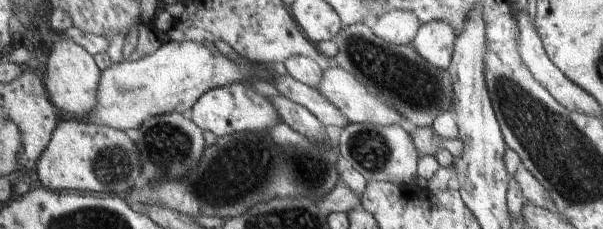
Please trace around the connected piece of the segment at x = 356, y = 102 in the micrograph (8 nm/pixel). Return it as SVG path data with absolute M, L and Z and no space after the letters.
M340 66L324 71L324 77L318 91L333 102L334 105L355 124L391 126L400 124L407 118L391 103L381 100L375 93L369 91L368 87L365 86L361 80L357 79L357 76Z

